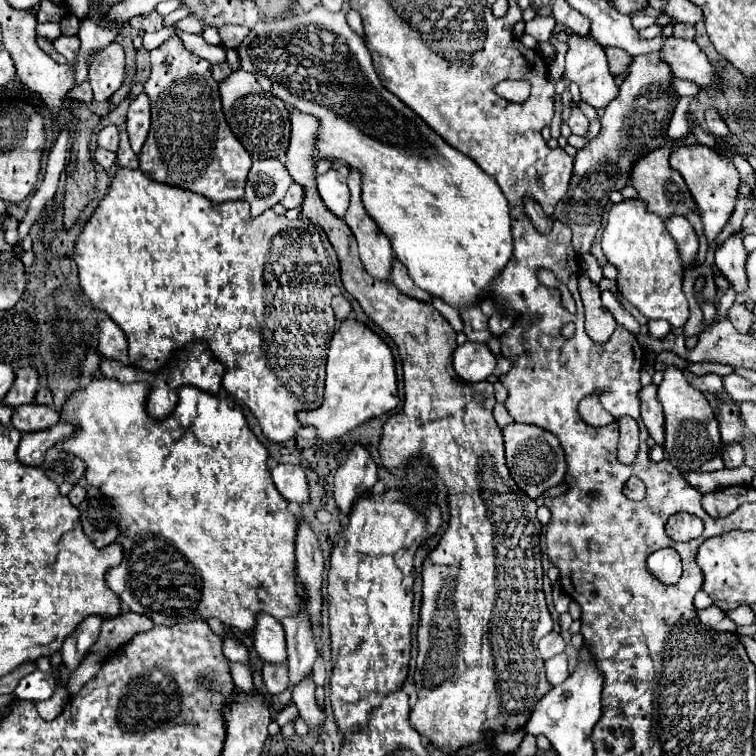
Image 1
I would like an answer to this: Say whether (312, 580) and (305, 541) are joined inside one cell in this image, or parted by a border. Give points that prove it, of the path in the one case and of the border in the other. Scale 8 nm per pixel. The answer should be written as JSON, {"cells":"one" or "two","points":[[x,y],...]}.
{"cells":"one","points":[[302,558]]}

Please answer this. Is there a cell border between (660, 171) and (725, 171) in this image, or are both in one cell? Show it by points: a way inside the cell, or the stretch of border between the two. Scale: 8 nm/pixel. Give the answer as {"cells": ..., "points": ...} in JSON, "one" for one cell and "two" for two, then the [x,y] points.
{"cells":"two","points":[[673,148],[669,164],[672,166],[672,169],[678,171],[684,178],[688,191],[696,204],[697,213]]}

